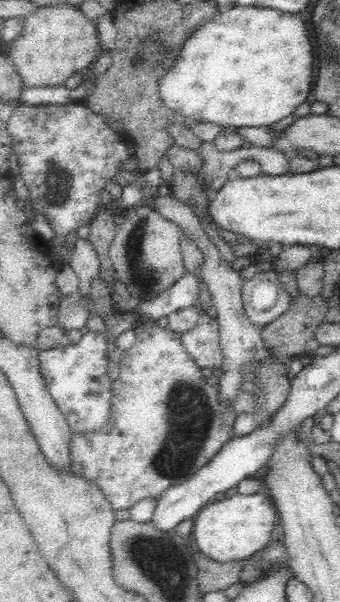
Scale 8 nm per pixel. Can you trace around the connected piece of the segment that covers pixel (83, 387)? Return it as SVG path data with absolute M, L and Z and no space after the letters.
M88 329L78 343L39 350L39 373L72 434L95 434L107 426L113 408L114 381L107 373L109 361L105 337Z

